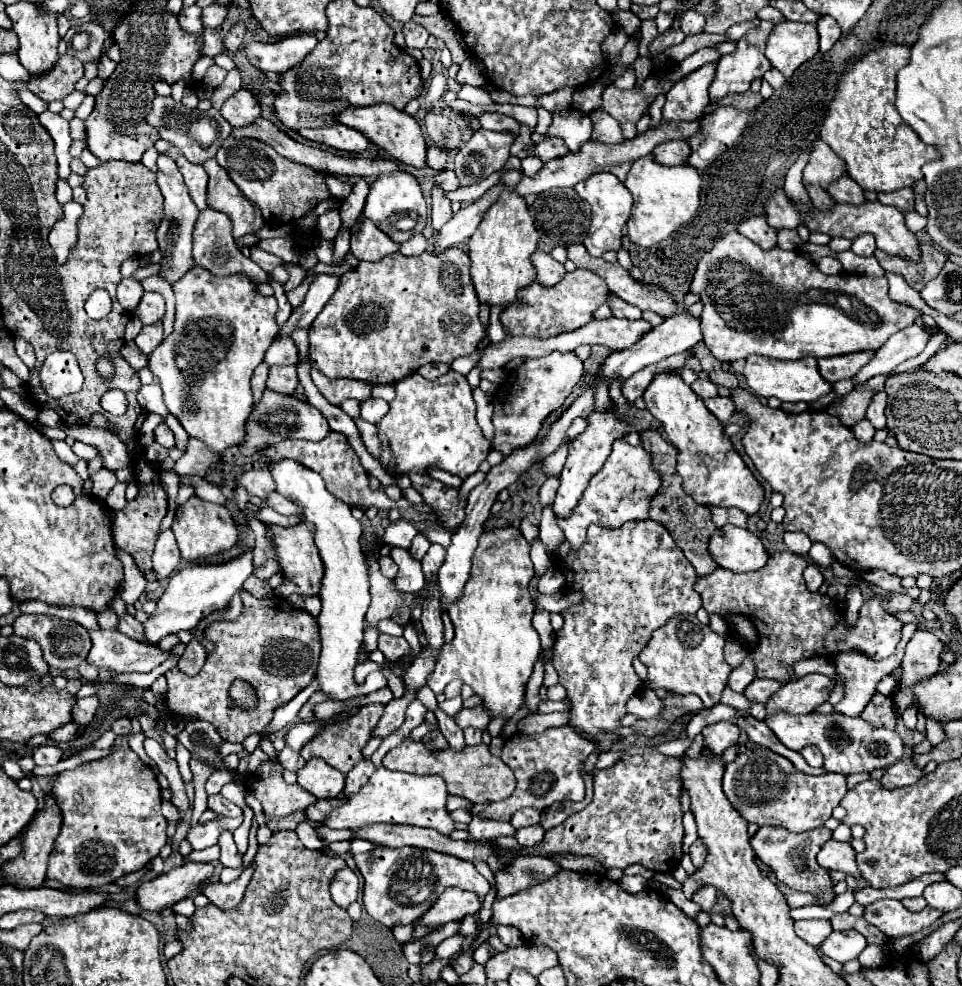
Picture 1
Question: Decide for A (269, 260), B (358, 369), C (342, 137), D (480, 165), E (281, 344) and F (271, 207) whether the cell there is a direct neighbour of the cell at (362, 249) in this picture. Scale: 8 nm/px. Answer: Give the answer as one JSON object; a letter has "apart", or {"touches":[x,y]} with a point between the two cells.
{"A":"apart","B":{"touches":[380,259]},"C":"apart","D":"apart","E":"apart","F":"apart"}

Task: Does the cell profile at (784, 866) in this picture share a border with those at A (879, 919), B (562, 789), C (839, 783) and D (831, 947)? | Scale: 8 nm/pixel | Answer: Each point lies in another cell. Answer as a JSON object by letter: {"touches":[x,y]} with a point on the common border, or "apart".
{"A":"apart","B":"apart","C":{"touches":[791,831]},"D":"apart"}

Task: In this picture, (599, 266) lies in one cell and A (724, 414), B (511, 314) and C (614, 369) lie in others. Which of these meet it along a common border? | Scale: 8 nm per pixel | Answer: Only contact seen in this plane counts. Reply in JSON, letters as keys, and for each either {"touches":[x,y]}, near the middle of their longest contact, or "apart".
{"A":"apart","B":{"touches":[598,276]},"C":{"touches":[672,315]}}

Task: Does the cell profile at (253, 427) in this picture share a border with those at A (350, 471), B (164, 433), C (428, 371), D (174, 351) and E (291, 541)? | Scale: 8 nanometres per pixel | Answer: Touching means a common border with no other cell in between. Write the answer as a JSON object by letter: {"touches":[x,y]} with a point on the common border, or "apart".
{"A":{"touches":[301,439]},"B":"apart","C":"apart","D":{"touches":[244,428]},"E":"apart"}

